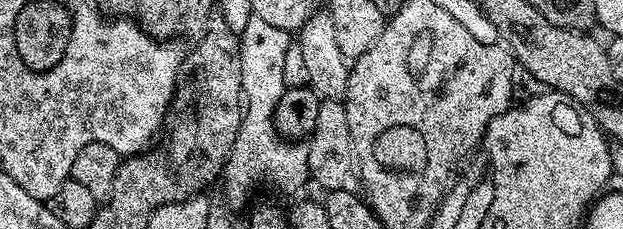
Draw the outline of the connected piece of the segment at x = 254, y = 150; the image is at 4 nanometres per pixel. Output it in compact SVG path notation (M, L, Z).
M252 16L246 28L239 31L240 59L242 60L242 117L238 136L222 171L223 201L229 207L240 206L263 178L277 178L284 190L300 190L309 185L308 147L303 141L281 137L275 128L275 109L286 89L284 69L288 66L288 49L293 49L294 38L282 28Z

